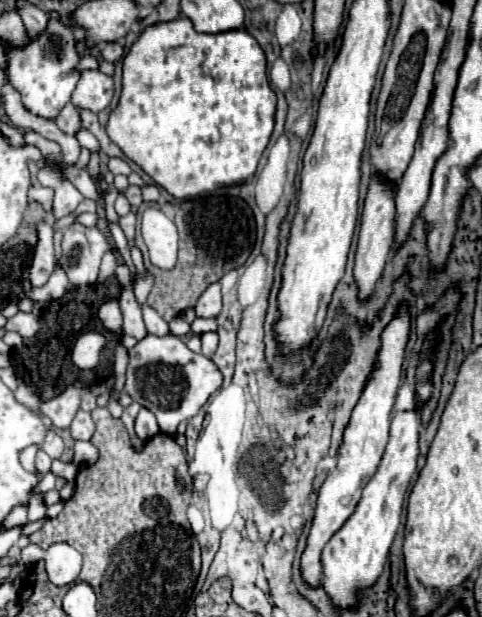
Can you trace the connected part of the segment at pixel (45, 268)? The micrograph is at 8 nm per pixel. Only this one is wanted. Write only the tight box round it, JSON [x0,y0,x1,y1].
[30,220,56,286]

